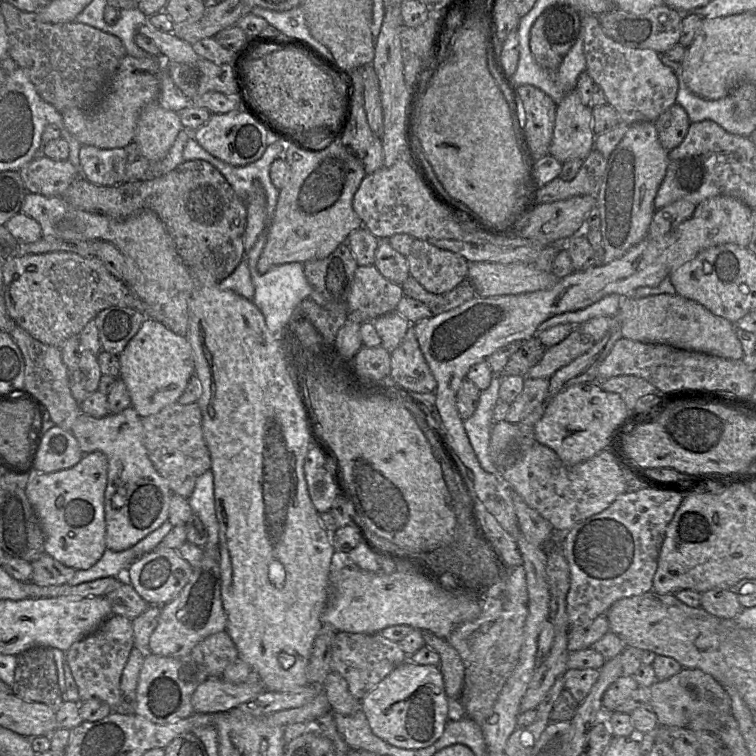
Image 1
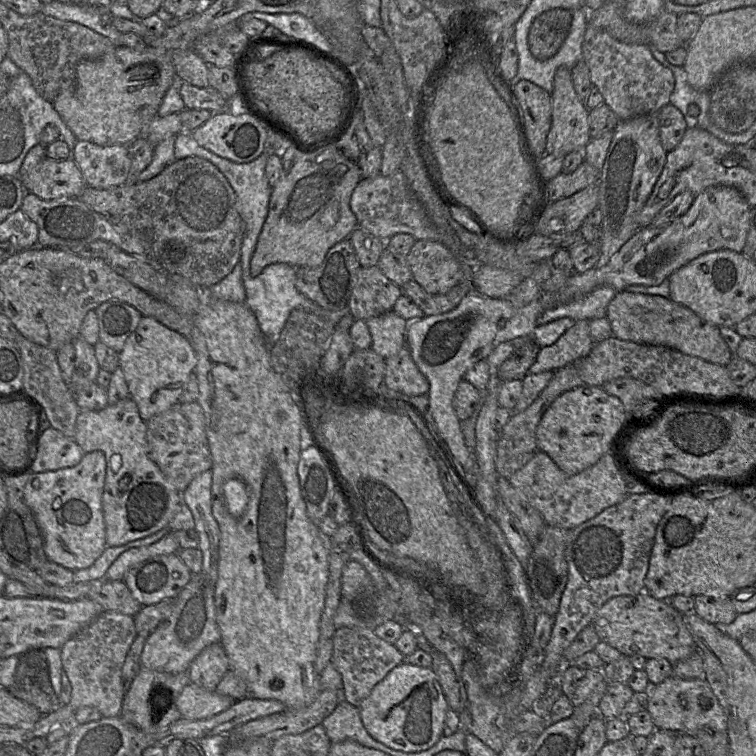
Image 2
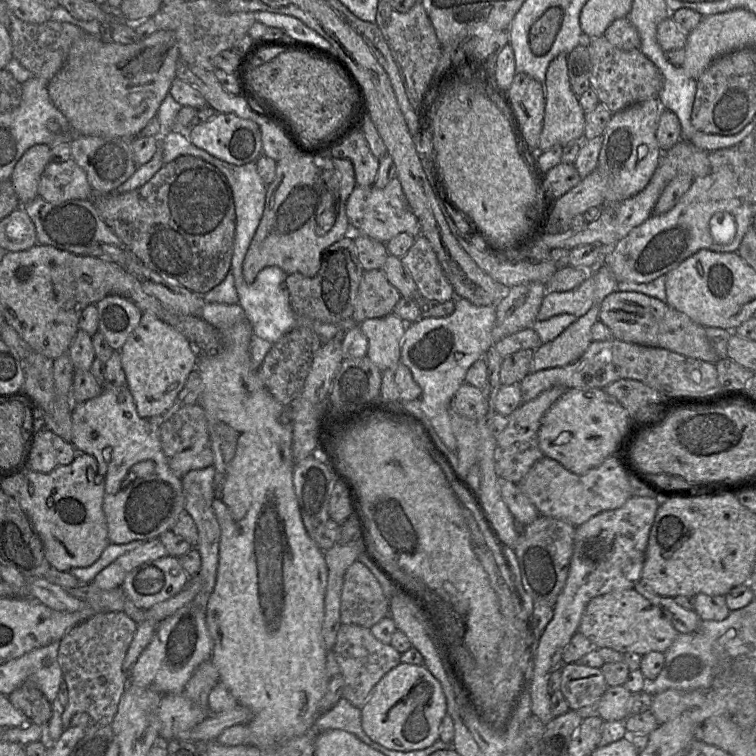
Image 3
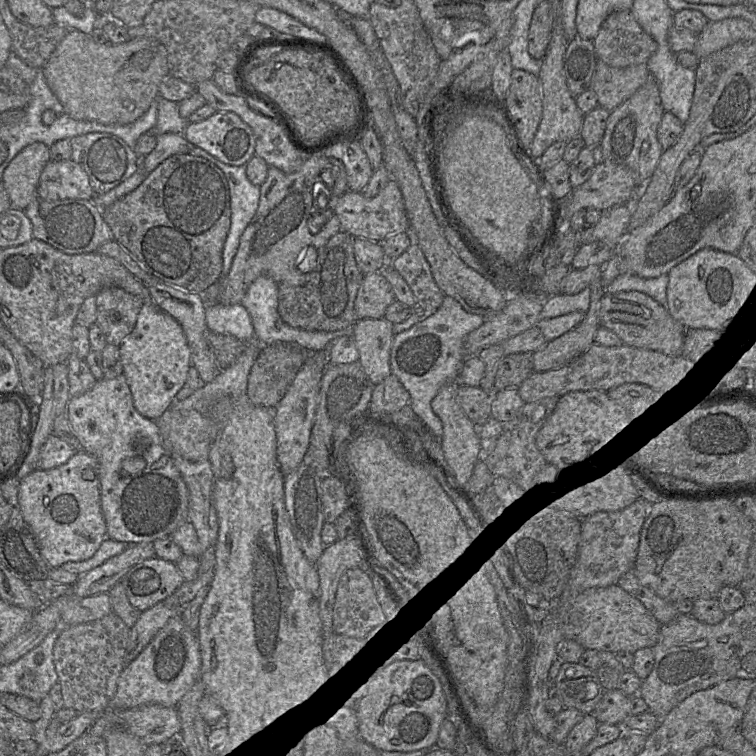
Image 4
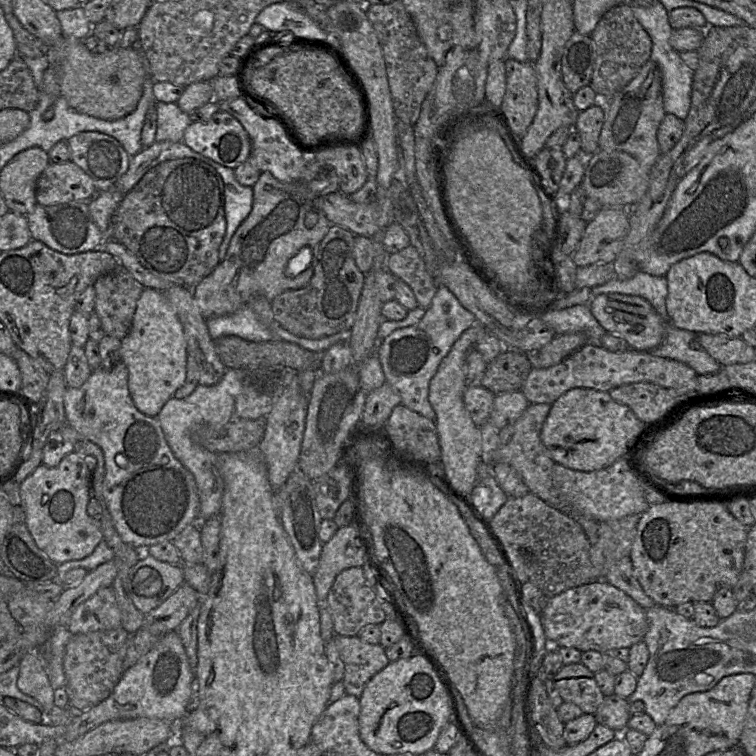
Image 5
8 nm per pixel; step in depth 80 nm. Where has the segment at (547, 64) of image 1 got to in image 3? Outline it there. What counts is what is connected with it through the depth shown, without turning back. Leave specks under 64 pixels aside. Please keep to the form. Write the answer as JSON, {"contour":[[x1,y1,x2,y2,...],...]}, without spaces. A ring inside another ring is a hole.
{"contour":[[558,6,548,8,531,26,529,46,536,56,545,55,552,47,564,16]]}

